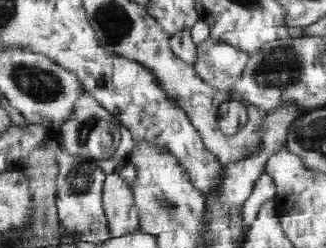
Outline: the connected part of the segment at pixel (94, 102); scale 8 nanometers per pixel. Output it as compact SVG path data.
M87 90L75 105L72 118L62 126L61 135L69 154L90 158L107 176L120 174L131 163L135 145L132 133Z

